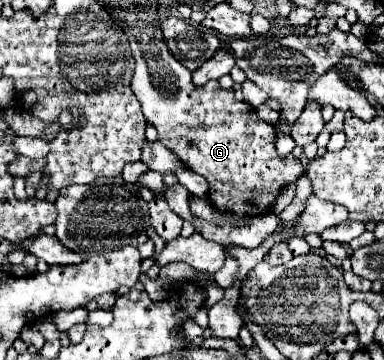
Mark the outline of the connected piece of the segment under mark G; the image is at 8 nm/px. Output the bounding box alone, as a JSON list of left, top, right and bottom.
[115,20,301,216]

